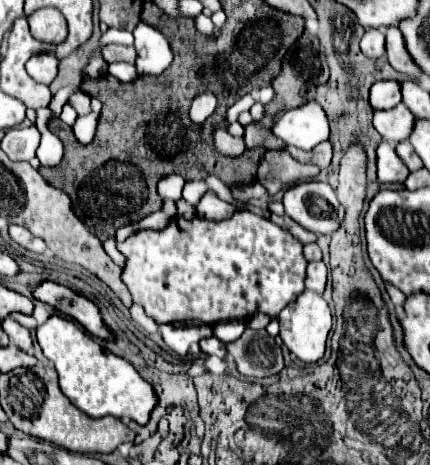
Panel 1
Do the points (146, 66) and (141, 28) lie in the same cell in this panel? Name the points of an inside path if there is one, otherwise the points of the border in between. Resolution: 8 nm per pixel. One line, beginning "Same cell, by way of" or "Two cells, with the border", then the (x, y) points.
Same cell, by way of (153, 59)

